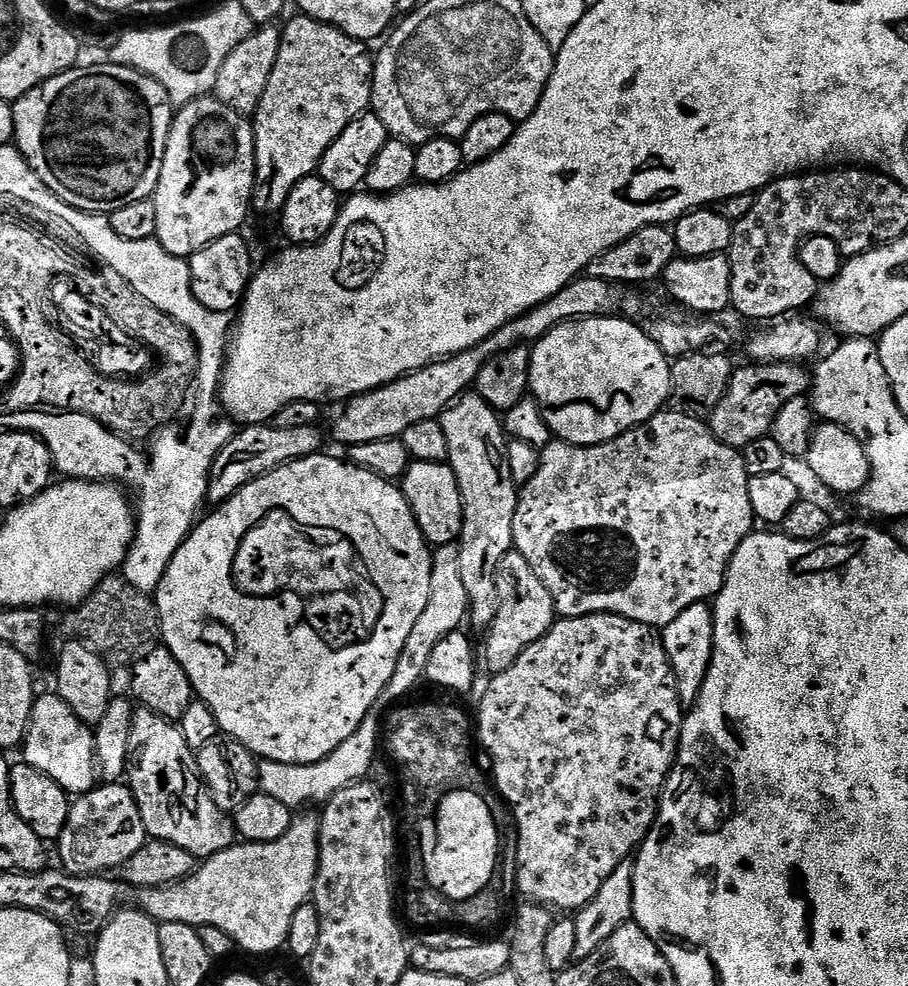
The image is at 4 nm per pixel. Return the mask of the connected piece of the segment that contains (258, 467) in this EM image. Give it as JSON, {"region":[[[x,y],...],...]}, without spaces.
{"region":[[[271,423],[241,427],[217,454],[213,468],[209,472],[207,503],[212,506],[224,504],[235,492],[254,482],[259,476],[273,472],[275,468],[289,464],[292,460],[317,455],[324,444],[324,436],[320,431],[317,426],[297,426],[290,430],[282,430]]]}

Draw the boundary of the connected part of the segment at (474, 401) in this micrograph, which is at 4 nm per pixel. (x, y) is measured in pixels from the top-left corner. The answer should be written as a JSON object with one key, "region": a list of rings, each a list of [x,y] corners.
{"region":[[[465,394],[456,403],[448,407],[439,417],[442,431],[446,433],[446,443],[450,446],[448,463],[452,465],[454,474],[458,478],[458,486],[462,494],[464,507],[464,525],[460,531],[460,557],[458,562],[462,565],[462,583],[466,586],[468,595],[468,611],[470,620],[480,627],[487,629],[494,614],[498,610],[498,586],[496,585],[496,571],[498,562],[507,552],[513,551],[512,527],[516,513],[518,499],[518,486],[510,478],[510,462],[506,462],[506,433],[501,417],[495,408],[490,407],[481,396]]]}

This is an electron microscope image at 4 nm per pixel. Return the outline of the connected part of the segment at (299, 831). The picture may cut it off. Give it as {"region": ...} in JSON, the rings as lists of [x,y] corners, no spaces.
{"region":[[[297,815],[292,821],[290,830],[286,830],[286,834],[282,834],[282,838],[278,838],[274,842],[266,842],[265,844],[250,844],[247,842],[237,842],[231,848],[222,850],[218,854],[207,857],[193,871],[191,876],[185,880],[179,880],[173,884],[167,884],[161,888],[142,888],[135,893],[135,903],[140,911],[145,912],[150,919],[155,920],[157,924],[162,925],[166,922],[182,922],[183,924],[193,924],[195,928],[202,926],[218,926],[218,930],[226,930],[226,934],[230,934],[230,938],[234,938],[237,949],[245,948],[248,952],[276,952],[279,948],[283,949],[288,942],[290,934],[290,918],[294,918],[294,914],[298,911],[298,906],[309,903],[312,888],[316,885],[316,871],[318,870],[318,862],[320,861],[320,817]]]}

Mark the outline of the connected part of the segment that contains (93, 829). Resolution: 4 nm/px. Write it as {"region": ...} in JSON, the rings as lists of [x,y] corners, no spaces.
{"region":[[[101,783],[99,786],[91,788],[89,792],[79,793],[71,801],[66,824],[59,840],[55,841],[54,848],[60,855],[59,867],[63,871],[69,872],[72,876],[98,876],[107,873],[109,871],[107,868],[118,870],[130,858],[134,858],[134,854],[138,854],[138,850],[142,850],[142,846],[148,843],[149,839],[142,816],[138,814],[138,802],[127,783]]]}

